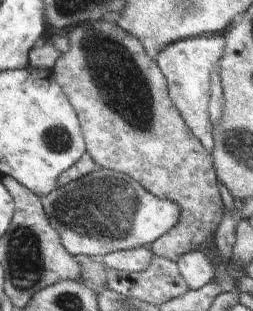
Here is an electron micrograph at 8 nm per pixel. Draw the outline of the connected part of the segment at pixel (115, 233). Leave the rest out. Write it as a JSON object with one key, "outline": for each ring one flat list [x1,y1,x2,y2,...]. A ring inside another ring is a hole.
{"outline":[[100,169,88,173,68,185,57,187,52,193,41,196,41,202,50,225,60,234,62,245,68,253,75,255,105,256,120,250,133,250,156,241,180,217,179,207,170,200,163,200,152,195,129,175,114,170]]}

